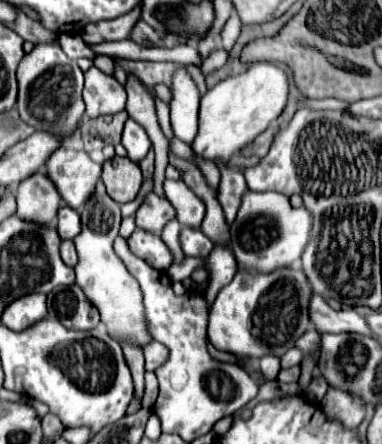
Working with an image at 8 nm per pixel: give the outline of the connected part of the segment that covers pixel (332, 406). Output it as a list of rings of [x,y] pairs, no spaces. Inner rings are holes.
[[[329,388],[321,406],[327,418],[339,418],[349,428],[357,428],[365,418],[365,400],[341,388]]]

